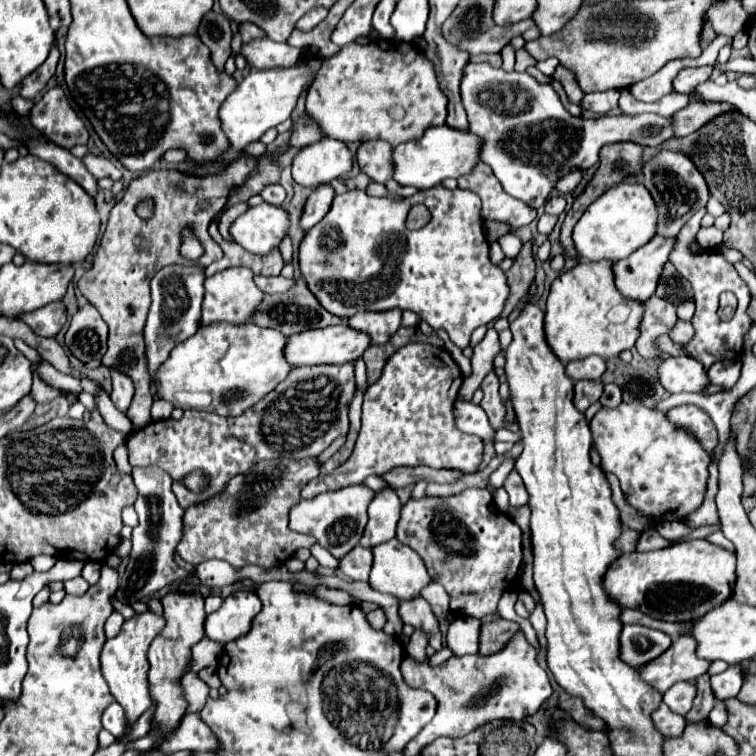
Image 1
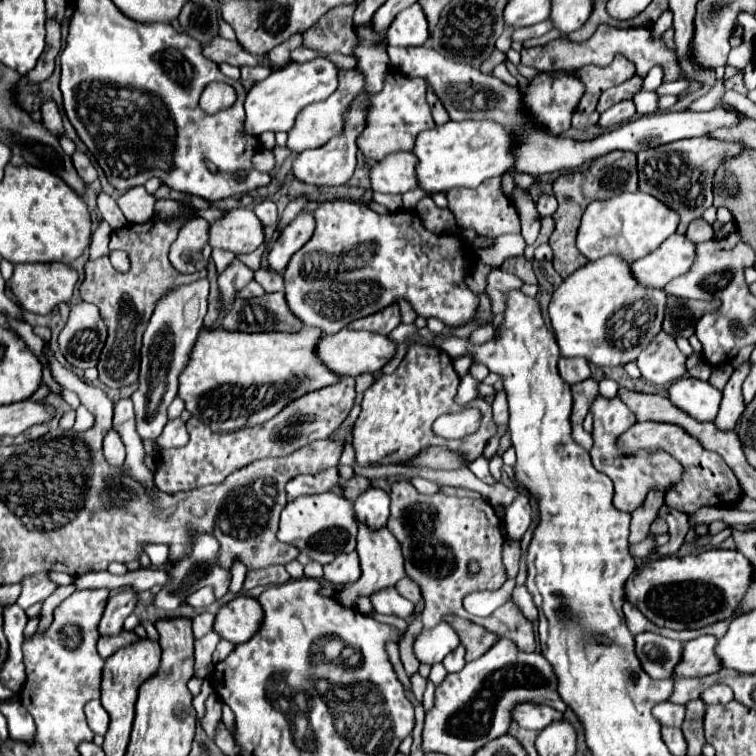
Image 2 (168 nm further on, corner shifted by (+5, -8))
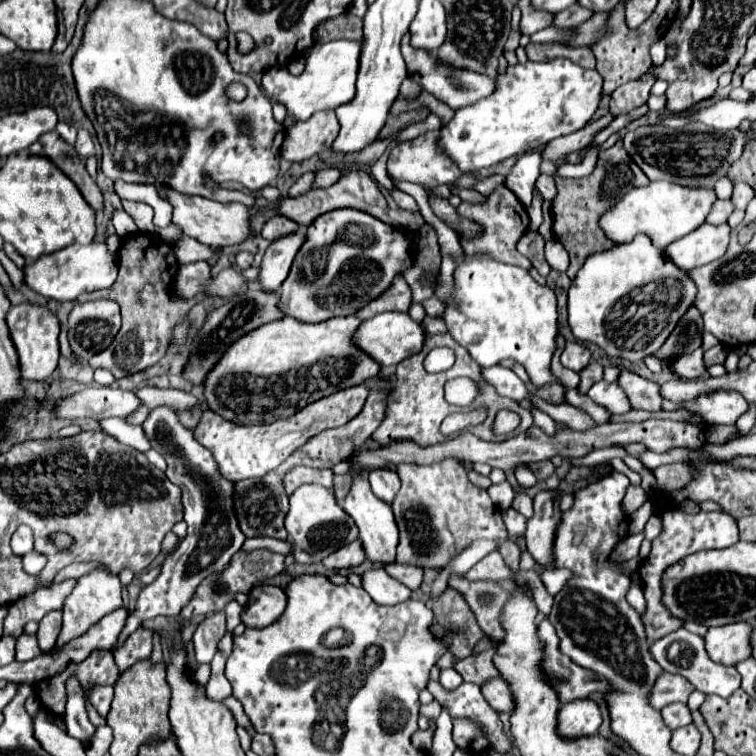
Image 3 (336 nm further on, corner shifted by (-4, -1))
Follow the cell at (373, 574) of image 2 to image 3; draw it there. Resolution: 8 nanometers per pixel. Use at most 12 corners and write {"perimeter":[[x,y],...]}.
{"perimeter":[[353,476],[343,510],[355,520],[369,560],[391,564],[399,530],[393,510]]}

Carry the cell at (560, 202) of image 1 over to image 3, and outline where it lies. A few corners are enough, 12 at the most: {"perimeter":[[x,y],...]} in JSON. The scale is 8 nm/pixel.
{"perimeter":[[539,174],[535,188],[545,200],[557,194],[555,180],[549,174]]}

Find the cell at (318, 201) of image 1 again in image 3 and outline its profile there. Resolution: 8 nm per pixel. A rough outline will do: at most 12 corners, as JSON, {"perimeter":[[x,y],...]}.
{"perimeter":[[303,230],[269,244],[257,276],[279,292],[303,242]]}

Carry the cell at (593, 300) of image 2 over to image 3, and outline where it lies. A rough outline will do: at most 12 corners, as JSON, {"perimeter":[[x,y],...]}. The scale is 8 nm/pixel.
{"perimeter":[[647,234],[569,288],[577,340],[655,354],[697,286]]}

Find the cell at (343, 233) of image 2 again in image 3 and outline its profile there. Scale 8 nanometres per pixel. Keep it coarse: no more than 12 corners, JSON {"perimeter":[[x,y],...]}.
{"perimeter":[[359,210],[307,228],[277,306],[355,314],[413,262],[407,232]]}

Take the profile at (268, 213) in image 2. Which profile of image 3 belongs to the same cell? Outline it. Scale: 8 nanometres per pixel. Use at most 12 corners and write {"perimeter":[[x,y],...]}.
{"perimeter":[[273,216],[261,236],[275,242],[299,232],[299,224],[285,216]]}

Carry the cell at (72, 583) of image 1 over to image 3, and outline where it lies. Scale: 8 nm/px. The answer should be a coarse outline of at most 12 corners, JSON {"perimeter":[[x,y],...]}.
{"perimeter":[[62,609],[39,622],[39,650],[51,650],[62,626]]}

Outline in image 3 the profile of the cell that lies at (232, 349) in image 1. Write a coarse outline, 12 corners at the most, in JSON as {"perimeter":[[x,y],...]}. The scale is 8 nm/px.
{"perimeter":[[285,316],[205,380],[237,424],[289,418],[375,378],[357,316]]}

